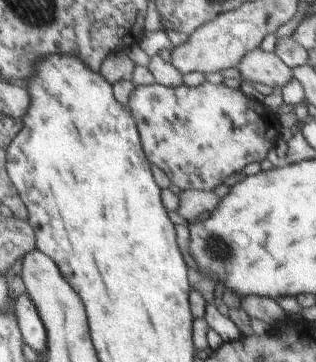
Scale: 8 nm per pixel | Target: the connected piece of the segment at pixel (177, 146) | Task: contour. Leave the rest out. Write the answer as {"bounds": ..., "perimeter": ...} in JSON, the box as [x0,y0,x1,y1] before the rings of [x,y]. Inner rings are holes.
{"bounds":[128,81,279,191],"perimeter":[[[204,81],[199,86],[189,87],[181,84],[180,86],[173,86],[173,88],[168,88],[167,86],[162,86],[159,83],[154,83],[151,85],[135,85],[131,95],[128,99],[129,111],[133,114],[133,119],[136,122],[137,130],[141,136],[141,143],[144,146],[145,155],[148,156],[149,162],[153,162],[159,170],[162,170],[165,173],[165,176],[169,179],[169,182],[177,188],[180,188],[181,191],[186,189],[194,189],[201,191],[213,191],[215,187],[219,184],[223,184],[223,181],[228,176],[240,172],[242,168],[247,166],[249,162],[260,163],[264,158],[266,158],[275,136],[277,136],[277,130],[279,130],[279,124],[275,120],[275,116],[271,114],[271,132],[265,132],[267,128],[267,110],[263,108],[262,104],[255,102],[247,98],[247,116],[245,116],[245,96],[241,94],[239,89],[227,88],[224,84],[210,84],[209,82]]]}

